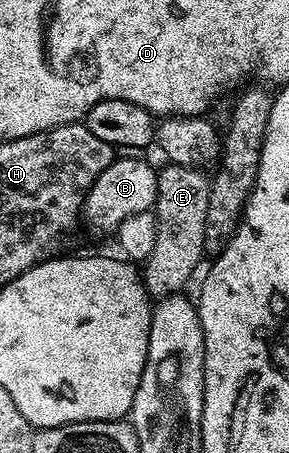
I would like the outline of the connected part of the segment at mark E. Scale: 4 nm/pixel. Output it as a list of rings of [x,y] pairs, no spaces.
[[[166,163],[157,174],[157,202],[155,215],[155,250],[143,262],[143,279],[150,297],[164,298],[182,291],[181,288],[193,276],[197,263],[204,253],[204,219],[207,217],[208,192],[210,177],[204,176],[201,168],[185,168],[181,164]]]

